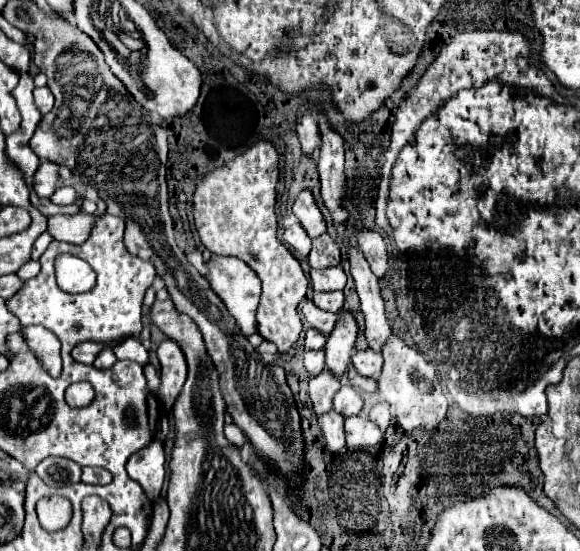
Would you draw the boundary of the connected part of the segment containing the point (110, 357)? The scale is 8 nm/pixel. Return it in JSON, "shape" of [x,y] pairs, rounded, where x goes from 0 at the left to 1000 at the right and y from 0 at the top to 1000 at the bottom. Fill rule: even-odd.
{"shape":[[[181,630],[181,633],[167,644],[167,652],[160,655],[160,662],[164,662],[167,670],[188,670],[198,655],[202,655],[202,652],[198,652],[198,644],[195,644],[195,633],[191,633],[191,630]]]}

